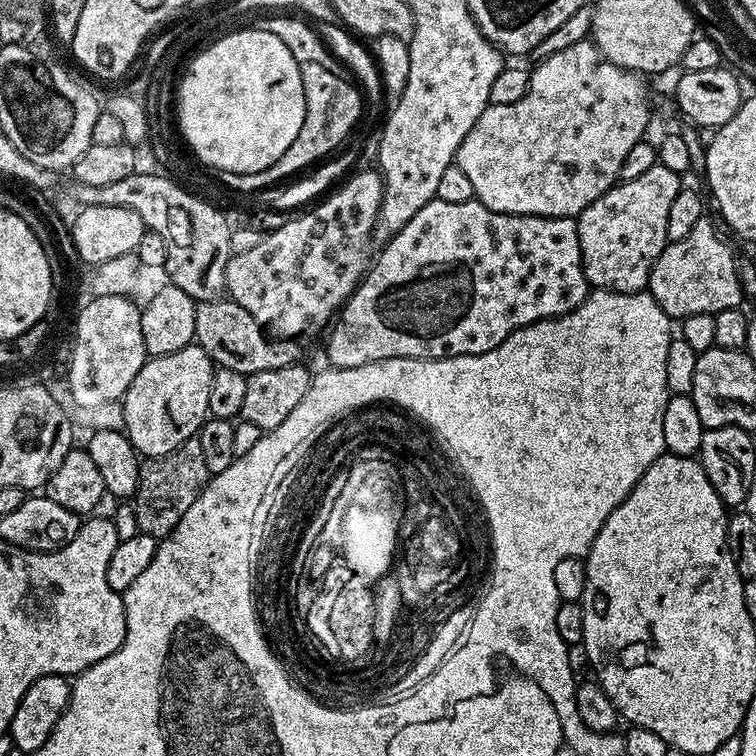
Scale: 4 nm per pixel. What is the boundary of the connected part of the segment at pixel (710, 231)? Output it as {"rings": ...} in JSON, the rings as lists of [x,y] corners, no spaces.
{"rings":[[[700,220],[686,238],[665,244],[650,270],[646,290],[667,316],[683,318],[690,314],[715,314],[727,308],[741,307],[744,292],[740,288],[738,259],[710,220]]]}

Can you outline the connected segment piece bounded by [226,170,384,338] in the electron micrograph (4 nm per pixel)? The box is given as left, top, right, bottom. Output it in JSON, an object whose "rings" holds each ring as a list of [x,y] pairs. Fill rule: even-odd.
{"rings":[[[376,170],[351,176],[315,206],[296,214],[301,216],[286,221],[269,236],[268,233],[261,235],[258,246],[246,250],[246,254],[233,255],[228,260],[227,295],[234,302],[238,302],[238,306],[242,306],[242,310],[251,314],[264,327],[264,331],[273,337],[301,338],[300,336],[306,335],[307,332],[322,327],[324,323],[327,325],[347,304],[349,296],[355,292],[356,285],[364,279],[364,273],[370,267],[368,247],[374,244],[376,219],[384,197],[384,182]]]}

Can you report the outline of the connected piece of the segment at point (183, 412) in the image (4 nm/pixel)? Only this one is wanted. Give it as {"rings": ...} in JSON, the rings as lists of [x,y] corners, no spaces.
{"rings":[[[193,342],[174,354],[145,359],[122,401],[126,410],[124,432],[141,457],[165,456],[199,433],[210,413],[210,382],[214,365],[210,354]]]}

